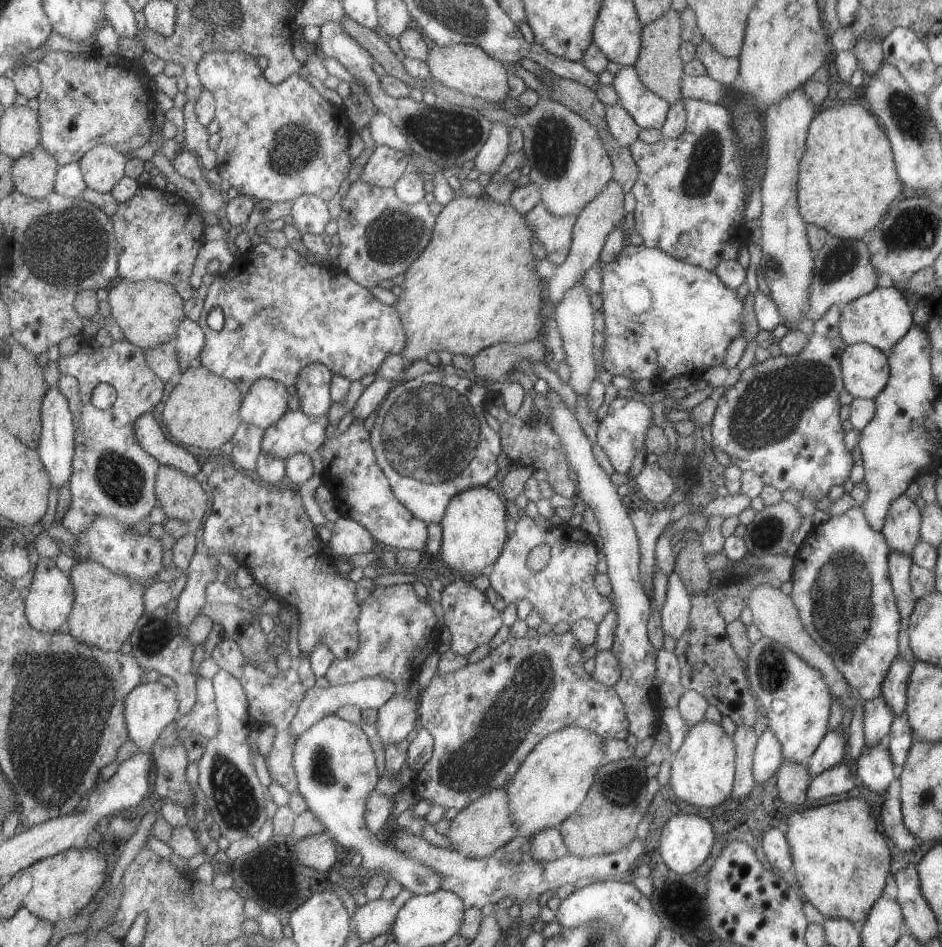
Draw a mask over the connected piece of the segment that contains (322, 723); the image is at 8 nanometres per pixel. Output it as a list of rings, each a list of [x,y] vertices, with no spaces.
[[[337,714],[325,716],[298,737],[294,766],[299,780],[298,791],[307,800],[309,809],[323,822],[326,832],[336,843],[346,847],[351,853],[358,852],[360,854],[362,858],[361,870],[365,870],[368,875],[382,870],[413,895],[432,894],[439,890],[441,878],[431,868],[419,864],[415,858],[407,858],[396,847],[383,841],[381,835],[373,836],[371,832],[367,834],[367,830],[363,830],[363,828],[368,828],[366,822],[363,822],[363,814],[366,814],[366,802],[370,798],[371,790],[375,788],[375,782],[377,782],[377,770],[375,770],[375,758],[373,758],[371,746],[367,742],[365,732],[361,732],[359,724],[347,722],[347,720],[339,718]]]

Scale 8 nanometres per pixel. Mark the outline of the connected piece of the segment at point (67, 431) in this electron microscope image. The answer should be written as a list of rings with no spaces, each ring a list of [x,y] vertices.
[[[50,388],[43,404],[43,432],[42,442],[39,446],[42,462],[50,475],[52,486],[59,489],[66,482],[71,483],[74,477],[74,458],[76,456],[76,433],[75,416],[71,411],[70,400],[57,388]]]

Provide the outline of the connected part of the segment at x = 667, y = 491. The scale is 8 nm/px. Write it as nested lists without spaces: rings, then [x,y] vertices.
[[[657,463],[645,464],[641,472],[631,478],[631,482],[636,492],[653,506],[664,502],[675,489],[673,480]]]

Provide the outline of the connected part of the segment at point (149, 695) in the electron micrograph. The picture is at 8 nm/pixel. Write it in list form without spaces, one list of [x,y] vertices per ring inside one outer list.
[[[161,682],[142,683],[133,690],[126,701],[126,722],[130,731],[130,739],[143,752],[154,750],[163,730],[171,726],[179,716],[179,702],[175,689],[163,686]]]

